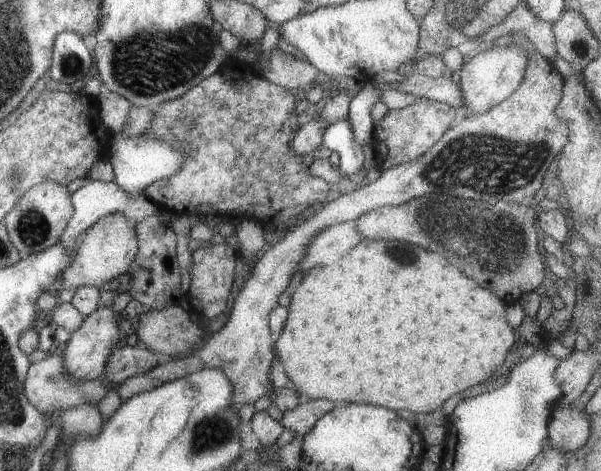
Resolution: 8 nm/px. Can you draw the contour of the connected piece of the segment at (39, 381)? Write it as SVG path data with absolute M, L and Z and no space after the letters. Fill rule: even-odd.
M55 354L48 355L43 360L34 364L30 363L25 374L25 380L23 380L25 399L29 402L30 406L33 406L41 414L58 414L67 408L79 406L83 402L97 405L99 400L107 394L105 388L107 386L101 384L100 378L81 382L81 380L73 380L69 374L65 376L61 356L56 356Z

